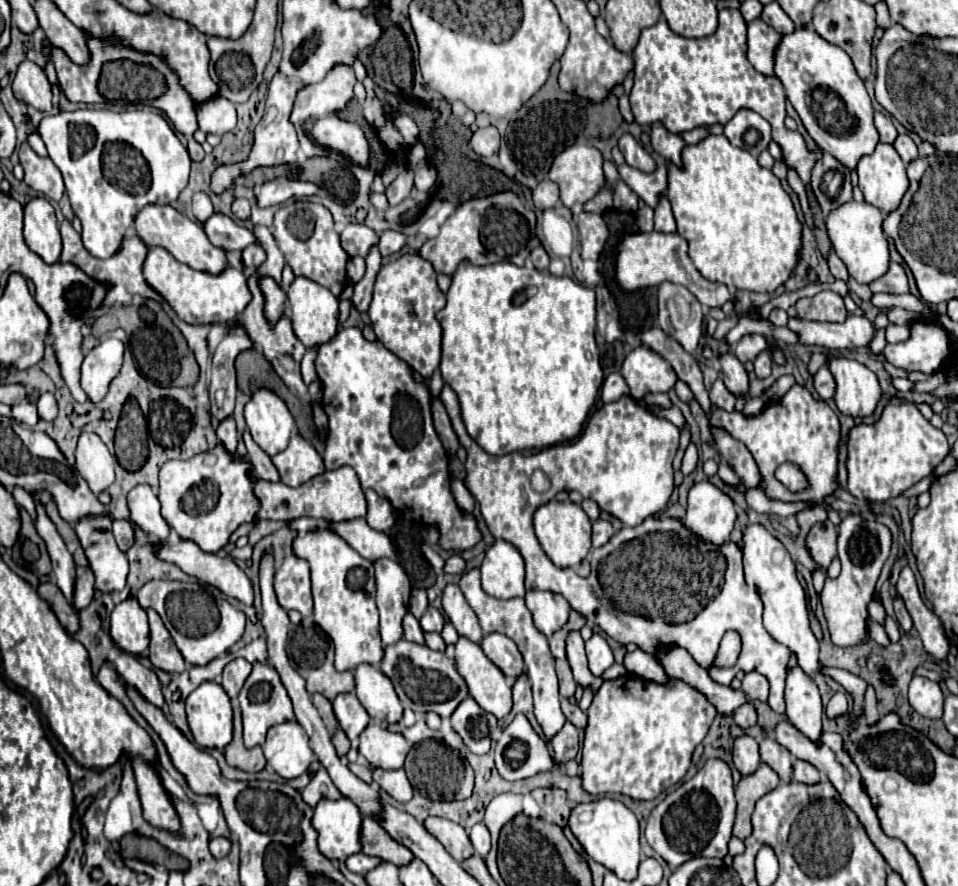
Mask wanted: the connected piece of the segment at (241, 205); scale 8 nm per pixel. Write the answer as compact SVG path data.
M236 199L234 205L232 205L232 213L234 213L240 221L250 219L250 201L248 201L248 199Z

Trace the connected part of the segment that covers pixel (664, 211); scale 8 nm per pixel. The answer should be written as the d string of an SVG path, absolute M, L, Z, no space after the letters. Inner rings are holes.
M660 195L660 203L654 207L654 229L672 233L676 229L676 221L666 195Z

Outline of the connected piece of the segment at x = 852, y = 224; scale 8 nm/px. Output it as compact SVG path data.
M856 201L840 205L826 219L826 227L828 227L830 241L834 245L834 251L848 267L850 277L854 277L858 283L872 283L878 277L882 277L890 267L890 247L882 229L882 221L884 221L884 215L880 209L876 209L874 205L856 203Z

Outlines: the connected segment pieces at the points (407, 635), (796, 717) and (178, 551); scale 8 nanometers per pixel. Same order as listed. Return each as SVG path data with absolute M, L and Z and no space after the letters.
M408 613L404 619L402 619L402 629L404 629L404 639L408 641L414 641L414 643L424 643L424 633L422 633L422 627L420 623L414 619L412 613Z
M798 665L788 669L786 675L786 715L792 725L796 725L808 739L818 741L822 733L822 699L820 691L810 675L806 675Z
M180 539L178 543L164 543L164 547L158 551L158 557L168 561L168 563L178 565L184 573L188 573L188 575L192 575L192 577L196 577L196 579L220 589L224 595L234 597L234 599L238 599L244 605L252 605L252 601L254 601L254 591L252 591L250 579L246 577L246 573L230 557L204 553L204 551L200 551L200 547L196 543L184 541L184 539Z

